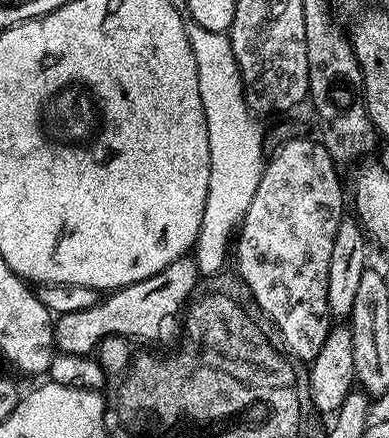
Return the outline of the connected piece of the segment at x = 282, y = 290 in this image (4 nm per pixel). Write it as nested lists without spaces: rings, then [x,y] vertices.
[[[303,135],[284,143],[273,154],[274,158],[265,162],[260,187],[256,187],[256,195],[252,195],[252,207],[248,207],[236,234],[241,284],[249,287],[254,304],[265,314],[276,333],[278,328],[277,336],[289,356],[302,363],[312,362],[316,355],[320,355],[320,347],[324,347],[324,339],[328,339],[332,328],[328,307],[328,266],[332,259],[332,243],[336,240],[336,227],[340,227],[344,220],[339,166],[321,140],[309,141],[308,137]]]

